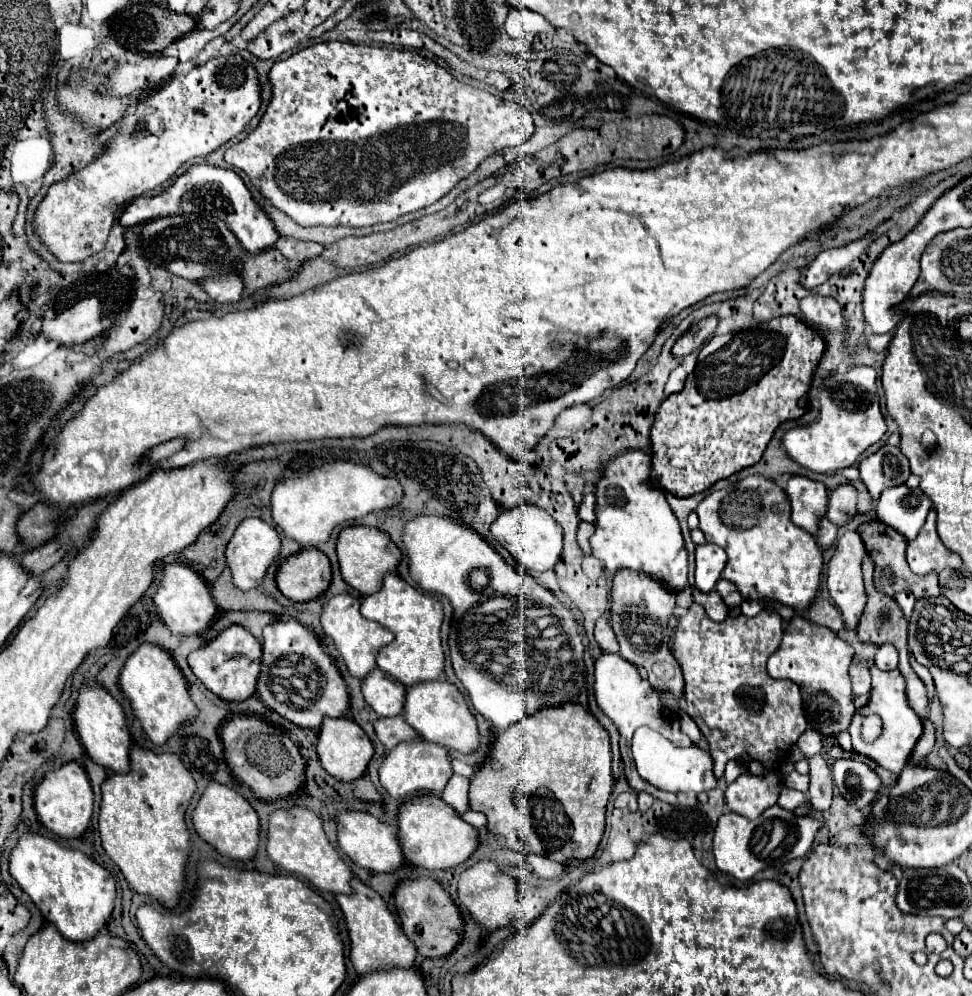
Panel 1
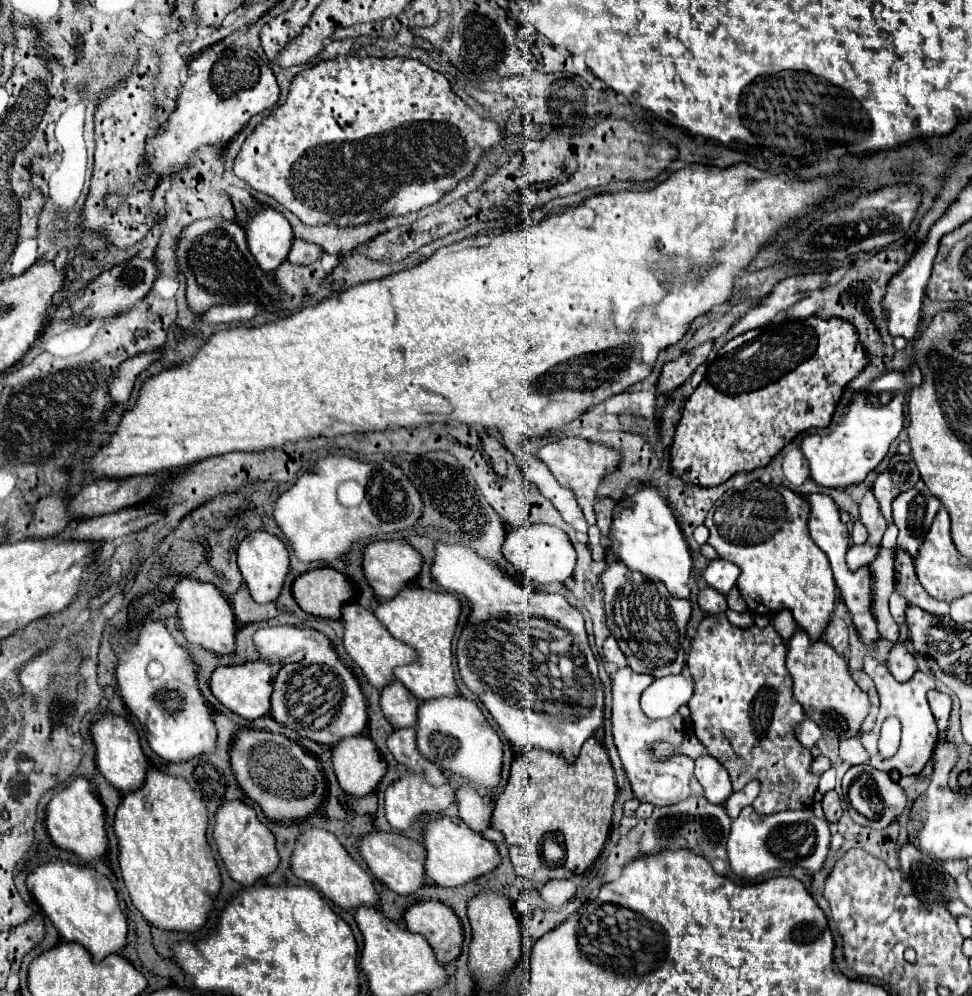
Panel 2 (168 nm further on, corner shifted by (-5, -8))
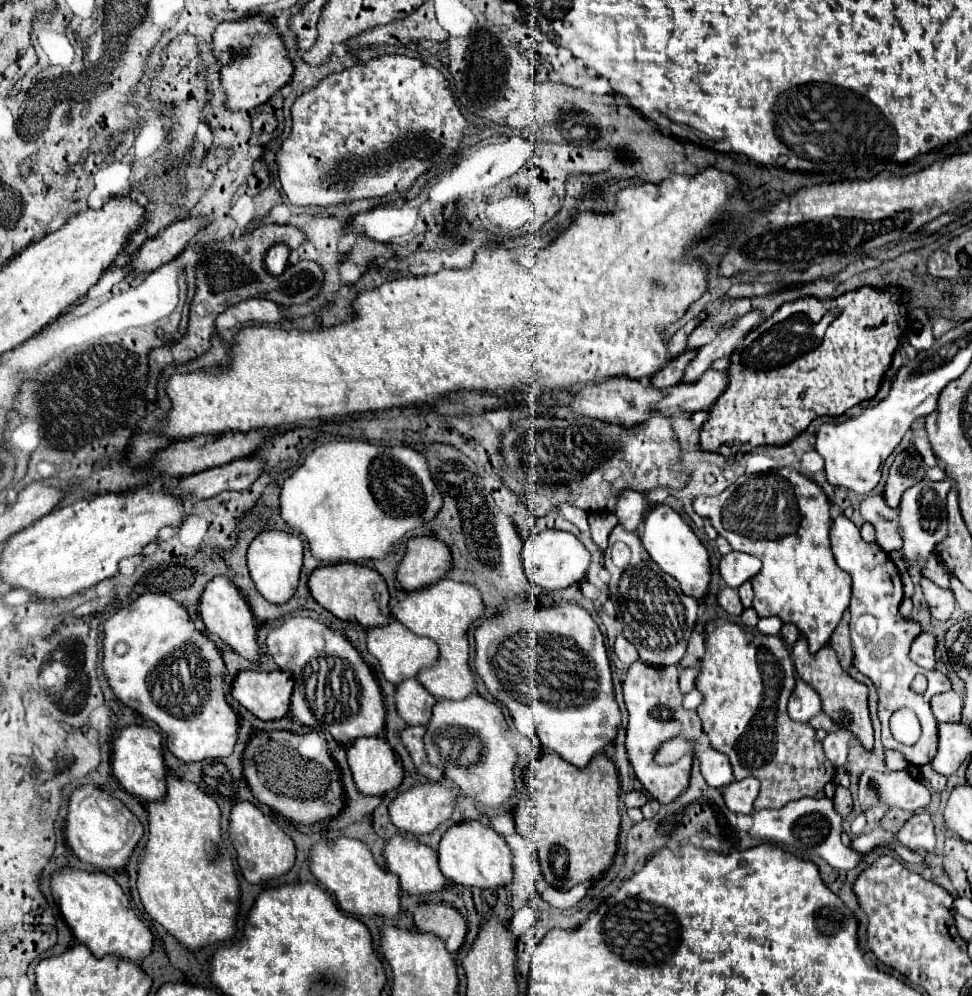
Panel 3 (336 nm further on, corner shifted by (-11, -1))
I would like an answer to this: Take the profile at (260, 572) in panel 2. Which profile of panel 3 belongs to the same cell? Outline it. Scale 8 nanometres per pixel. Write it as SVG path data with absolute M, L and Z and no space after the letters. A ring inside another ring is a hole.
M272 529L272 531L262 531L260 535L254 537L254 541L248 547L248 569L256 589L266 601L286 603L294 595L302 569L302 551L304 551L302 539L286 531Z

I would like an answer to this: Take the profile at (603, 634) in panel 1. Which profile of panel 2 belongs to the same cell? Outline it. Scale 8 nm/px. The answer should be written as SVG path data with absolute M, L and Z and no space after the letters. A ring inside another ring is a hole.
M608 636L608 638L606 638L606 642L604 642L604 656L606 656L606 660L608 660L610 664L616 664L618 668L628 666L626 656L624 656L624 654L622 654L622 650L618 648L618 644L616 644L614 636Z

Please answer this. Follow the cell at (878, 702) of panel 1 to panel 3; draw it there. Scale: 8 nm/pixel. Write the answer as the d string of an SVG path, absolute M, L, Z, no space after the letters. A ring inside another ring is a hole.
M844 515L832 519L830 543L832 543L832 553L834 553L838 567L848 571L852 577L852 599L850 599L850 631L852 631L852 649L854 649L852 663L860 673L868 675L874 681L874 685L878 687L882 745L886 749L900 751L910 765L920 767L920 765L932 763L932 759L936 757L936 749L938 749L938 721L936 721L936 717L932 717L930 699L936 693L948 691L950 681L938 669L928 671L928 669L914 665L908 659L908 649L910 649L912 641L918 637L920 625L904 619L898 613L898 607L902 601L900 573L898 573L896 565L892 563L892 559L888 557L888 553L882 551L876 543L866 543L860 537L860 529ZM918 673L926 675L926 679L928 679L928 687L924 693L916 693L910 687ZM900 707L910 707L922 725L920 741L916 741L910 747L894 741L894 737L890 735L890 729L888 729L890 715Z

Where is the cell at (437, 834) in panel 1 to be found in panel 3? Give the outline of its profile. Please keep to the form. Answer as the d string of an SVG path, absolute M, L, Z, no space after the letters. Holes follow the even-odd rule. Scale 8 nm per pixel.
M462 821L452 825L440 839L438 865L446 879L452 883L494 889L510 883L512 879L512 853L504 837L480 821Z

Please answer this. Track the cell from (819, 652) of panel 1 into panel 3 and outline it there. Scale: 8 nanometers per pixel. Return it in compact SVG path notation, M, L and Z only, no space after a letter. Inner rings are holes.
M798 637L798 641L792 647L792 661L796 665L796 673L802 681L806 681L822 699L824 703L824 713L838 725L848 731L852 731L866 749L872 749L874 745L874 729L872 729L872 719L870 719L870 709L868 709L868 687L852 679L840 665L836 651L832 647L822 647L818 653L808 651L808 643L804 637Z

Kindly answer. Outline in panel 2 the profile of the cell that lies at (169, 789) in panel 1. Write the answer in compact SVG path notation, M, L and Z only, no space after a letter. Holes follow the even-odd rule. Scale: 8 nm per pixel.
M150 768L146 774L146 782L132 794L122 798L118 806L114 832L120 844L120 870L130 892L132 904L140 910L144 920L166 932L186 932L192 934L204 928L210 912L212 898L220 892L222 880L212 856L212 848L206 838L208 812L200 796L186 784L182 778L174 778L166 772Z

